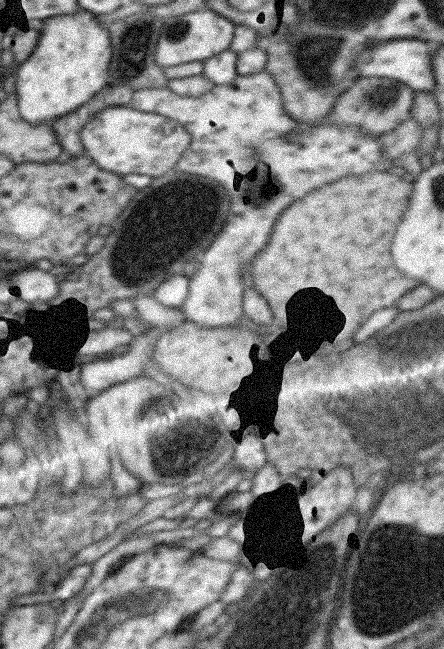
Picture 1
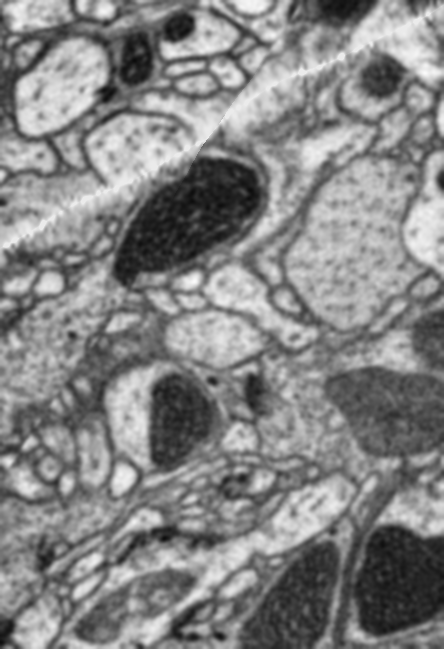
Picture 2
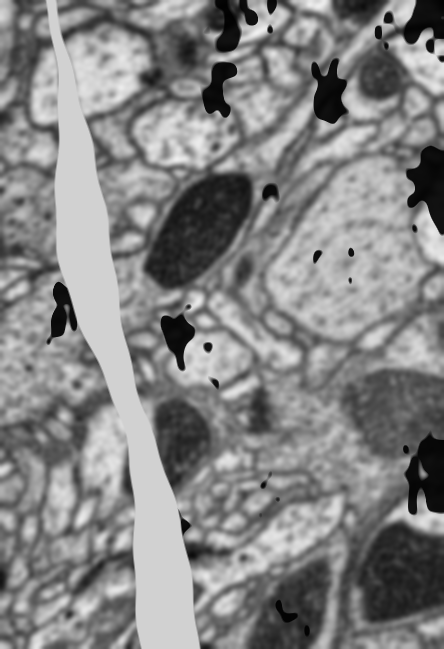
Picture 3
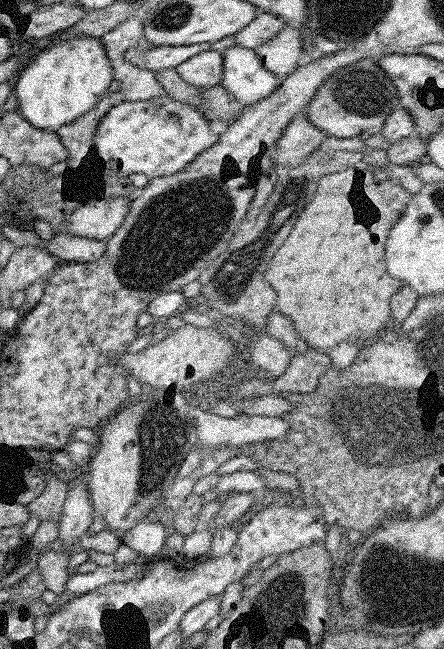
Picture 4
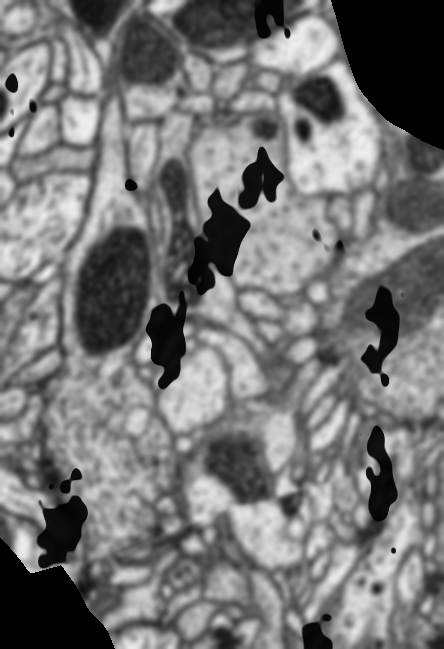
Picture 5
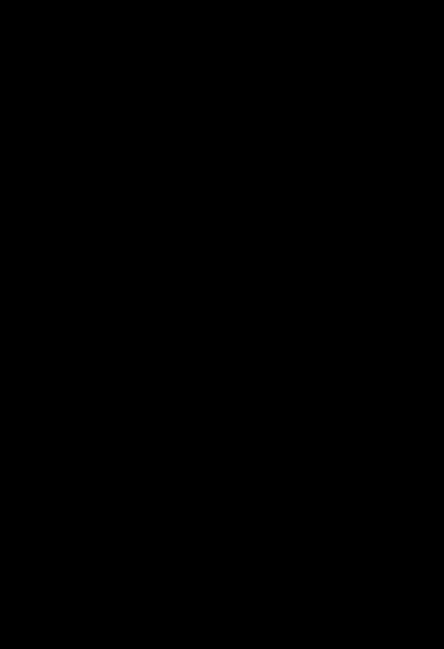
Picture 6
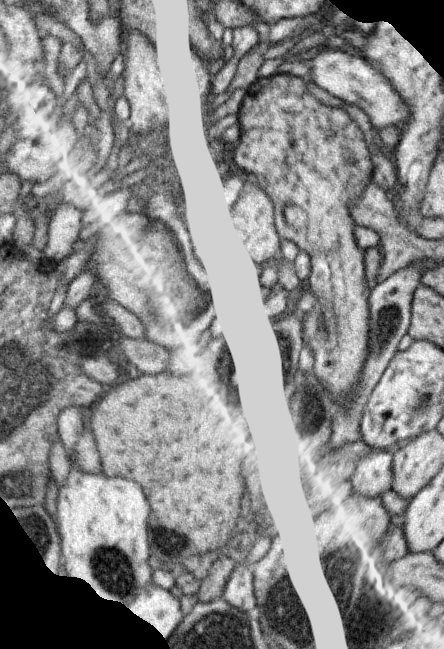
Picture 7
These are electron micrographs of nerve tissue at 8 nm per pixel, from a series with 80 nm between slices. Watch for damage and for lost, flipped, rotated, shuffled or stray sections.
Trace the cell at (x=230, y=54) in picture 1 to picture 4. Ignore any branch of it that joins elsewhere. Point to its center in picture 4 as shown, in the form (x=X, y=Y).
(x=245, y=78)

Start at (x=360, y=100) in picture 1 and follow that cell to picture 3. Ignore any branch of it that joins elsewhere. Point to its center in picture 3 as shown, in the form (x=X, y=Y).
(x=377, y=83)

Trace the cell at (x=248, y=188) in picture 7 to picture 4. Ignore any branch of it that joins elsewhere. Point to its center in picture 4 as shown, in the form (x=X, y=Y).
(x=194, y=354)

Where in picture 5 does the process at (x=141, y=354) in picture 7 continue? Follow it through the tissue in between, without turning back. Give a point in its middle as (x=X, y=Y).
(x=254, y=304)

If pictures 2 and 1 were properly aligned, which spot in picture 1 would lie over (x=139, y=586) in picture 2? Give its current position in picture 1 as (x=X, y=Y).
(x=132, y=598)

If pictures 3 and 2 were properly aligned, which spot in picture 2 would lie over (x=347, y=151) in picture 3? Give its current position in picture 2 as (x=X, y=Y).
(x=345, y=151)

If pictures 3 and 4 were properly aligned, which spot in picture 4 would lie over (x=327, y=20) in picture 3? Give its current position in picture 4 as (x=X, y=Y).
(x=299, y=29)

